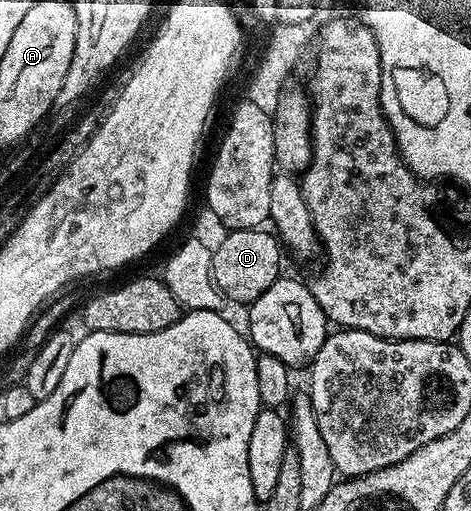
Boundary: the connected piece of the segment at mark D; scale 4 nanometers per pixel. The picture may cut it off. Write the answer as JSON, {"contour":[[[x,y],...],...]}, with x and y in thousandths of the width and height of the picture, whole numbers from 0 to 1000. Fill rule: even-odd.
{"contour":[[[558,444],[548,446],[497,446],[467,470],[467,479],[450,485],[450,544],[459,556],[461,568],[476,581],[478,589],[512,599],[524,599],[541,591],[548,583],[556,583],[556,575],[565,575],[565,568],[573,568],[573,560],[582,560],[586,548],[597,546],[594,532],[594,493],[599,495],[599,479],[575,452],[561,454]]]}

